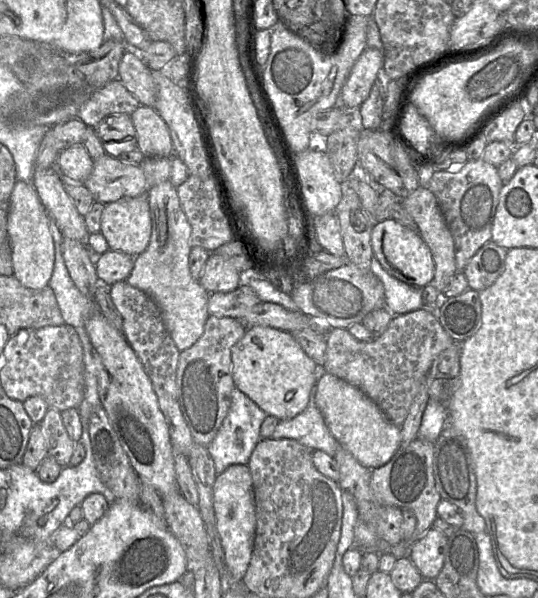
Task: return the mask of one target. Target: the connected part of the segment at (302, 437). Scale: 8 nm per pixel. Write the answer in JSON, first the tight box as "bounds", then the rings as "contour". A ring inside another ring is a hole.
{"bounds":[270,388,341,457],"contour":[[[315,388],[305,410],[294,418],[280,420],[270,438],[293,439],[310,450],[321,450],[332,457],[341,447],[315,404]]]}

